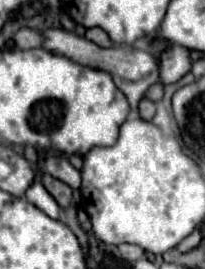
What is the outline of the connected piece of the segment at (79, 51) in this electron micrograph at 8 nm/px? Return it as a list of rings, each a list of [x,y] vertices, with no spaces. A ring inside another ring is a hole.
[[[47,28],[47,30],[41,30],[41,36],[43,36],[43,48],[53,52],[53,54],[59,54],[59,56],[65,56],[81,66],[87,66],[87,68],[93,68],[93,70],[103,70],[107,72],[115,86],[127,96],[127,100],[131,102],[131,106],[139,104],[139,100],[143,98],[143,94],[147,92],[147,88],[155,82],[159,82],[159,66],[155,62],[155,58],[145,52],[145,50],[137,50],[137,48],[127,48],[127,46],[117,46],[117,48],[99,48],[97,44],[73,34],[73,32],[65,32],[61,28]]]

